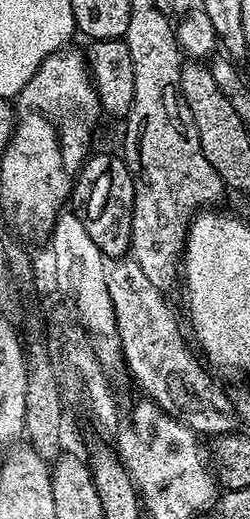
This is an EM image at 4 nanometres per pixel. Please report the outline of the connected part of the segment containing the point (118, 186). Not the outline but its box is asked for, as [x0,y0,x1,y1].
[79,154,134,257]

